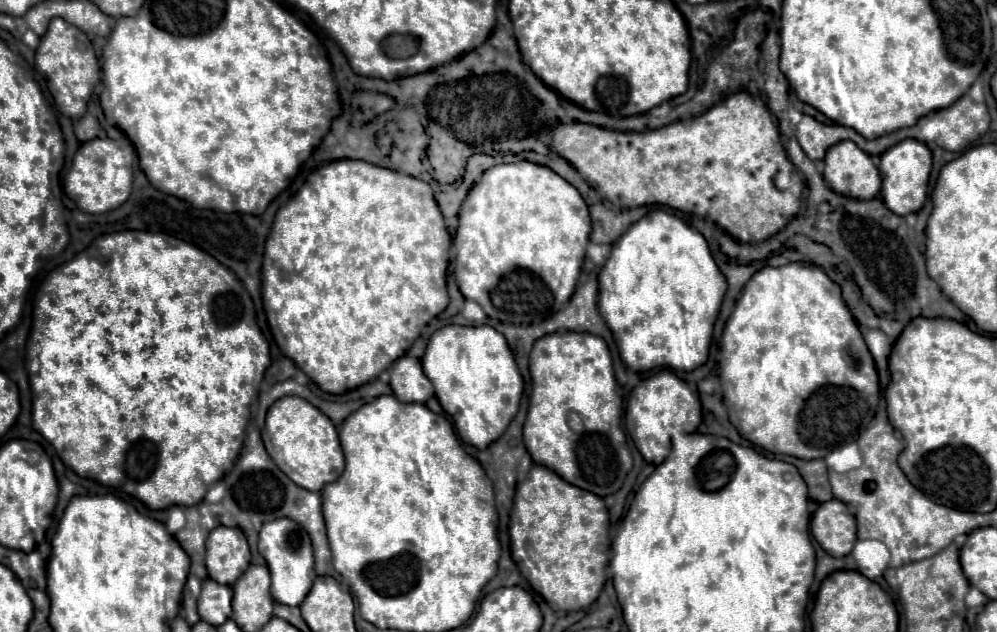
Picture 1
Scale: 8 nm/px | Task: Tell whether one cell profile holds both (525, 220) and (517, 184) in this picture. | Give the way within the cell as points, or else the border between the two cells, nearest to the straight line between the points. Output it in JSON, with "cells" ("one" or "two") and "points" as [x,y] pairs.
{"cells":"one","points":[[526,202]]}

